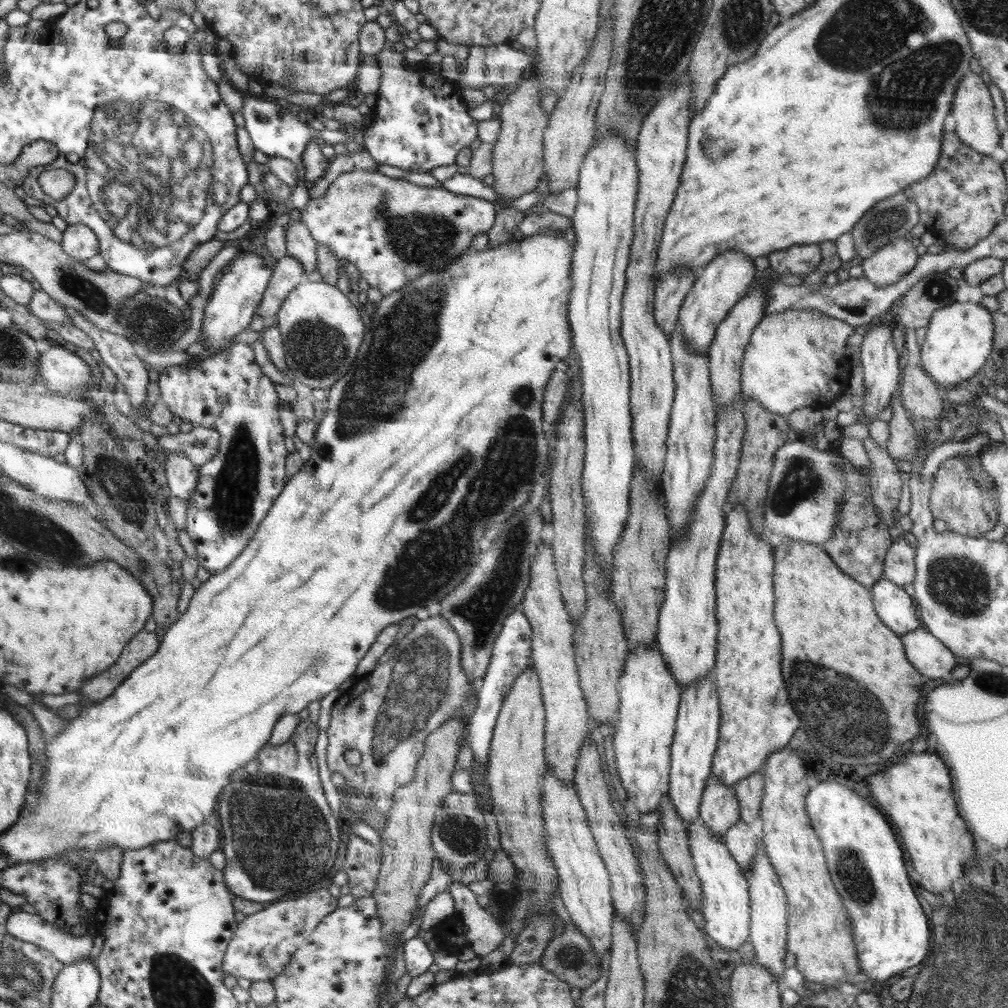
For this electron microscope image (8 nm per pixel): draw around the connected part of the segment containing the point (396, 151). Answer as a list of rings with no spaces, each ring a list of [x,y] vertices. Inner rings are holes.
[[[392,45],[384,47],[375,57],[381,72],[380,86],[372,109],[372,122],[363,132],[363,143],[371,158],[378,165],[398,166],[408,172],[429,172],[437,166],[456,163],[458,153],[478,138],[478,122],[469,116],[461,87],[440,75],[429,75],[421,65],[410,65],[403,59],[403,54],[392,50]]]

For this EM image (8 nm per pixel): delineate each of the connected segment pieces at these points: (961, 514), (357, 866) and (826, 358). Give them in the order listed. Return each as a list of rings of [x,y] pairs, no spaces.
[[[960,453],[950,456],[939,464],[929,491],[929,507],[935,520],[946,522],[950,531],[980,537],[998,523],[998,493],[995,484],[991,488],[993,496],[982,493],[963,455]]]
[[[350,832],[350,842],[340,870],[348,876],[347,885],[354,898],[370,897],[376,888],[381,848]]]
[[[788,309],[784,312],[775,312],[774,314],[765,315],[762,320],[754,327],[752,336],[750,337],[748,346],[746,347],[745,354],[741,364],[741,394],[747,399],[756,399],[760,404],[767,408],[770,412],[788,416],[791,412],[799,408],[810,407],[814,409],[822,409],[830,406],[839,399],[843,393],[847,393],[849,388],[849,380],[851,371],[853,370],[852,364],[844,357],[844,346],[846,340],[855,333],[857,328],[852,325],[846,324],[837,318],[828,315],[821,315],[820,311],[813,309],[794,310]]]

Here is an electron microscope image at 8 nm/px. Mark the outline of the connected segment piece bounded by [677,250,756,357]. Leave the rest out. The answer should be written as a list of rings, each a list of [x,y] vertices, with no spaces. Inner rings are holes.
[[[729,250],[716,255],[702,270],[688,292],[679,310],[677,326],[681,328],[685,343],[691,350],[707,355],[716,329],[728,316],[730,309],[744,298],[754,280],[756,269],[751,258],[743,252]]]

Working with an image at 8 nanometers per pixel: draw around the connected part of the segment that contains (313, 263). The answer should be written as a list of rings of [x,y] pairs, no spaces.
[[[290,221],[285,227],[287,254],[297,258],[304,267],[305,275],[316,271],[318,268],[318,242],[311,235],[307,226],[303,222]]]

